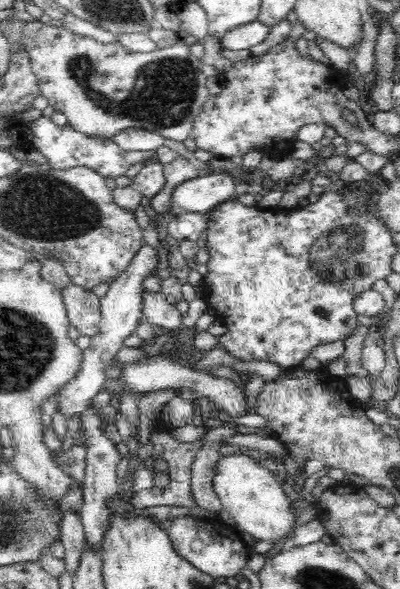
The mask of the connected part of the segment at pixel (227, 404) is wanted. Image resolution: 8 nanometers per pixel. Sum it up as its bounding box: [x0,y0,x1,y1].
[120,356,248,416]

